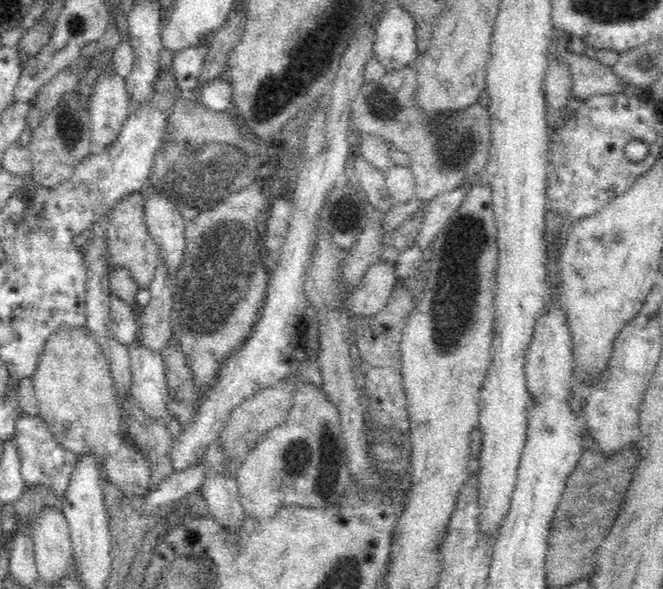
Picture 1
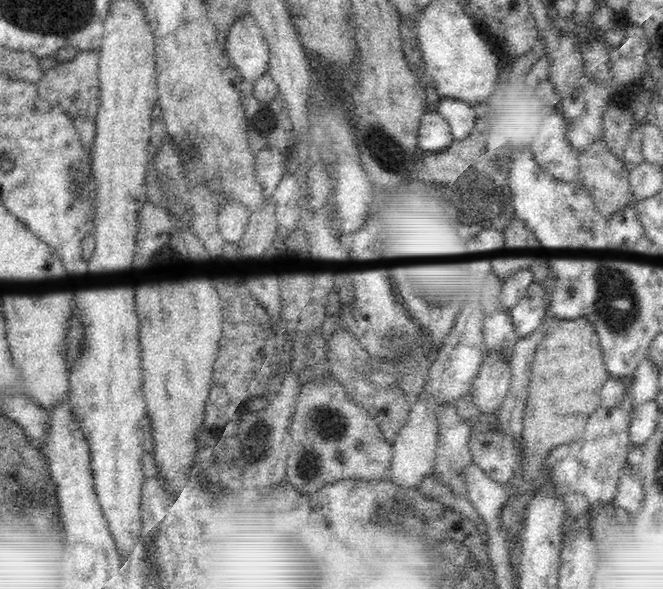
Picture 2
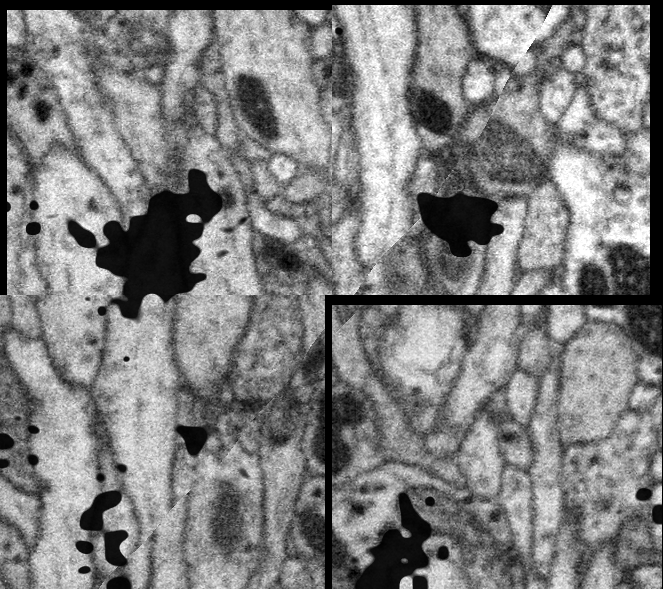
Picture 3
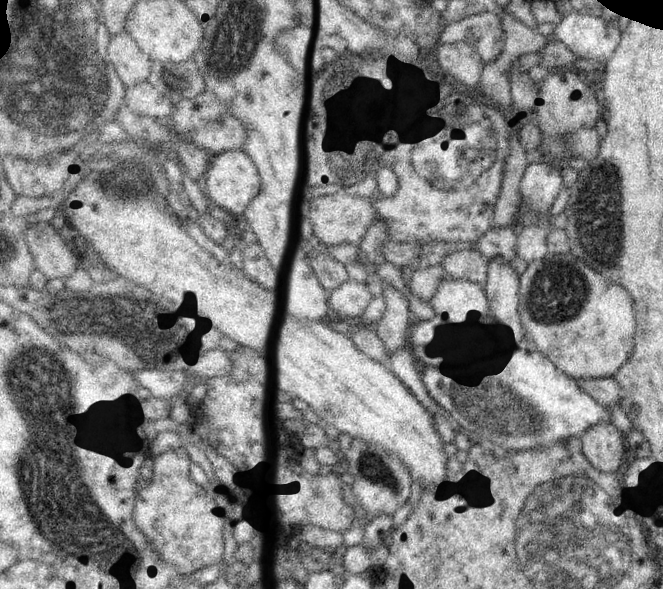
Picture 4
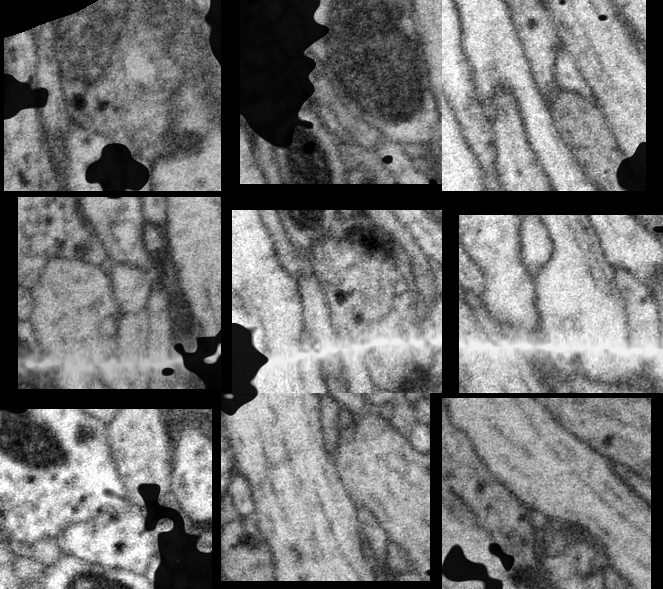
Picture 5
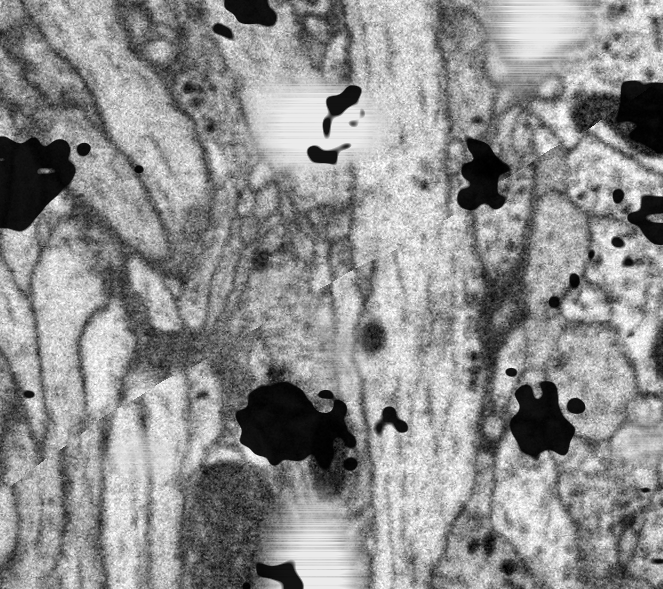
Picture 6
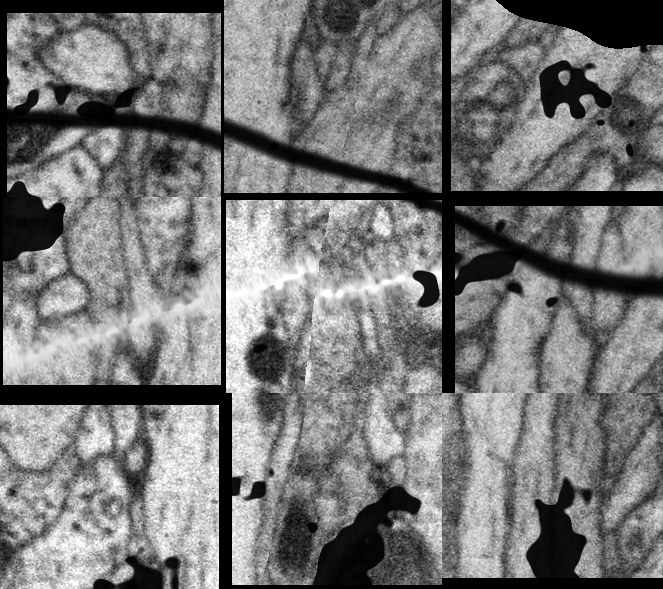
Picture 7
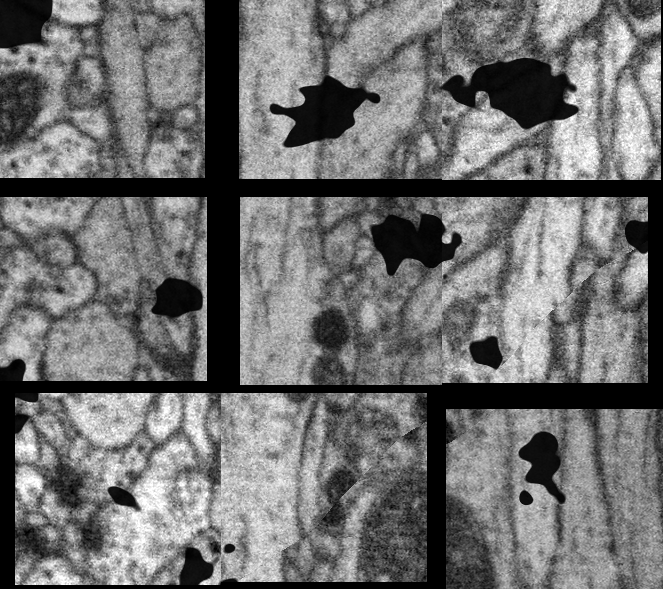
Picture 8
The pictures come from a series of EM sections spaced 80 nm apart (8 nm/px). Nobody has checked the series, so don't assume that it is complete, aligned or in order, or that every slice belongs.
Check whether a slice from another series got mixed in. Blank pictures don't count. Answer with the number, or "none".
4

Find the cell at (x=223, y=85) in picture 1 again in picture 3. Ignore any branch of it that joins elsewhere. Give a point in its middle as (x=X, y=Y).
(x=479, y=80)

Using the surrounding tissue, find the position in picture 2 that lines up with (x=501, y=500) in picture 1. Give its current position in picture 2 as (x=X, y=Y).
(x=113, y=484)

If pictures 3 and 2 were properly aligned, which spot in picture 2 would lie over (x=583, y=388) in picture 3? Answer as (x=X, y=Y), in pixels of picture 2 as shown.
(x=550, y=390)

